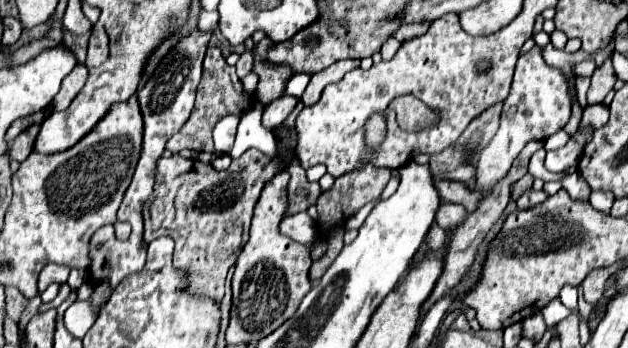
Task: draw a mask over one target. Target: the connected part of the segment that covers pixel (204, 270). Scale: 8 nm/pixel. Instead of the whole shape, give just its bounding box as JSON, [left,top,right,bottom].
[152,150,286,302]

